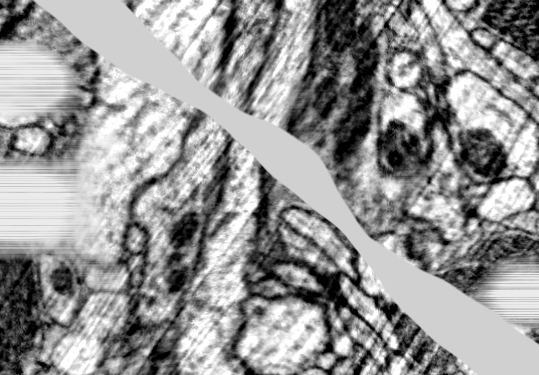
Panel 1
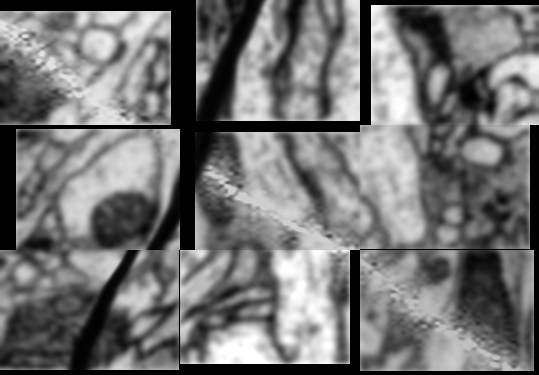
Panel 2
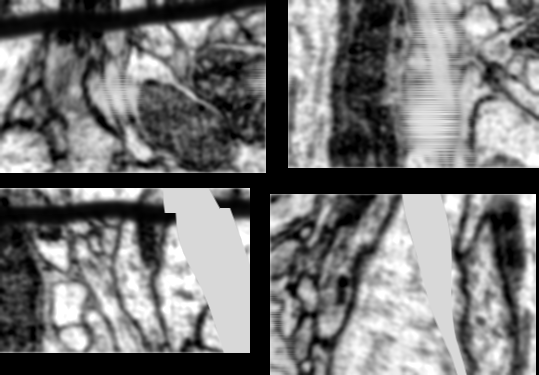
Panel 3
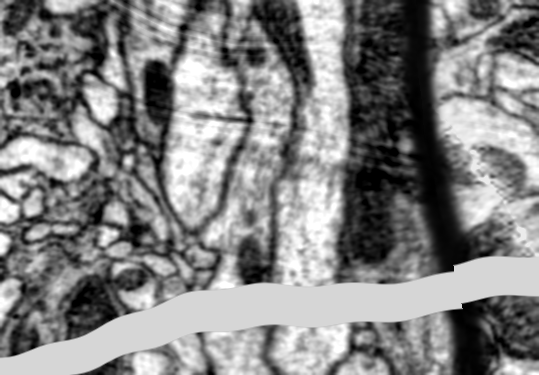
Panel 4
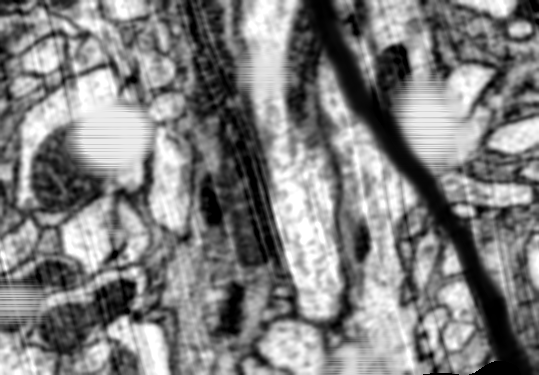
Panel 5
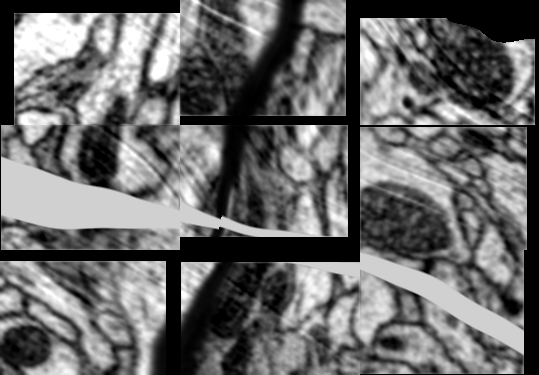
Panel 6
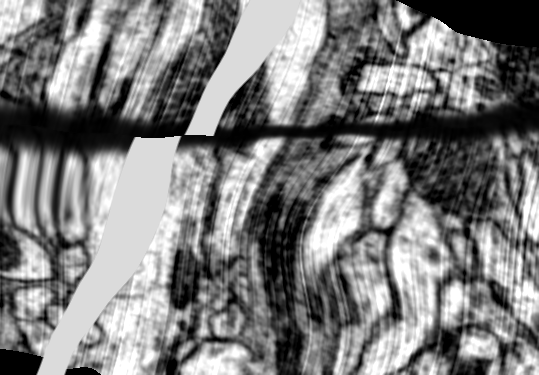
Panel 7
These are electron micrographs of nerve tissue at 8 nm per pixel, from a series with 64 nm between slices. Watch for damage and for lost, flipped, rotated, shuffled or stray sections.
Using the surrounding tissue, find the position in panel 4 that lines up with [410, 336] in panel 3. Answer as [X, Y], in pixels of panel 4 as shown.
[218, 109]

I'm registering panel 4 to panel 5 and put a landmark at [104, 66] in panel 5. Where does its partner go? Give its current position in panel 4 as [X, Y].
[442, 86]

